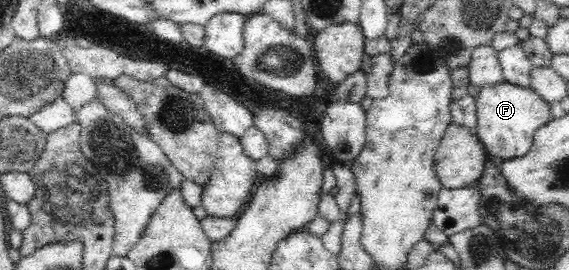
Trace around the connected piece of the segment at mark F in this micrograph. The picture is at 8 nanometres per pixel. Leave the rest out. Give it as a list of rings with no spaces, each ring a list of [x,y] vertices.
[[[502,82],[495,87],[482,88],[475,97],[477,136],[488,156],[502,160],[520,158],[530,151],[534,132],[552,119],[550,104],[544,102],[530,87]]]

